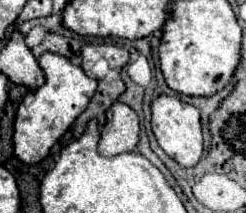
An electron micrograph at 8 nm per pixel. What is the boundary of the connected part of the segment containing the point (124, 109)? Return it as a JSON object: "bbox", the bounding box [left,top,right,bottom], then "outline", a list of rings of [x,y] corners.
{"bbox":[98,103,140,157],"outline":[[[114,103],[106,113],[106,125],[98,143],[98,151],[106,157],[114,157],[126,151],[134,151],[140,135],[140,121],[132,107],[126,103]]]}

